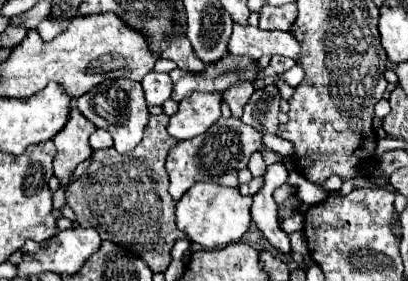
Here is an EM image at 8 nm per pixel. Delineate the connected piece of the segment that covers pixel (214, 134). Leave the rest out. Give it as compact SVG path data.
M221 118L211 126L205 134L199 134L197 138L191 138L189 142L179 142L167 158L167 172L171 178L169 192L175 202L195 184L195 182L215 182L221 186L237 186L237 172L247 166L253 152L257 152L261 144L263 134L259 134L255 128L243 124L237 118Z

